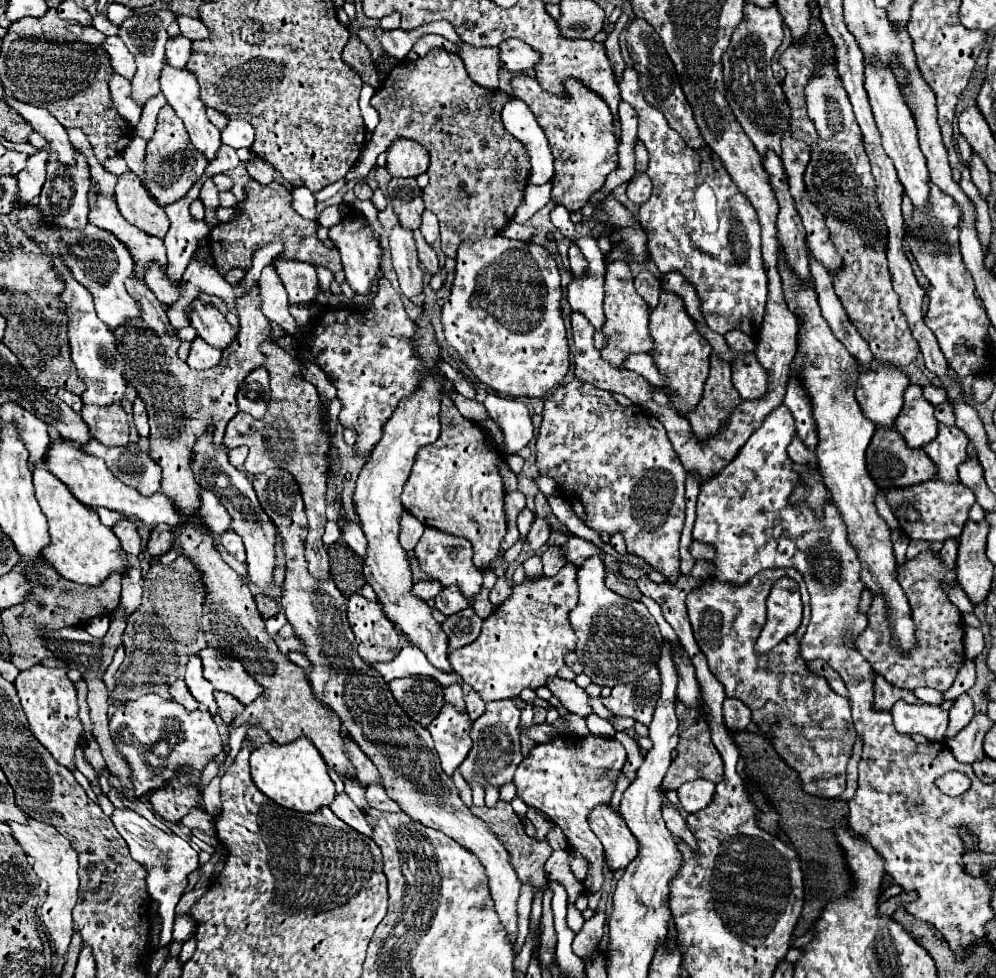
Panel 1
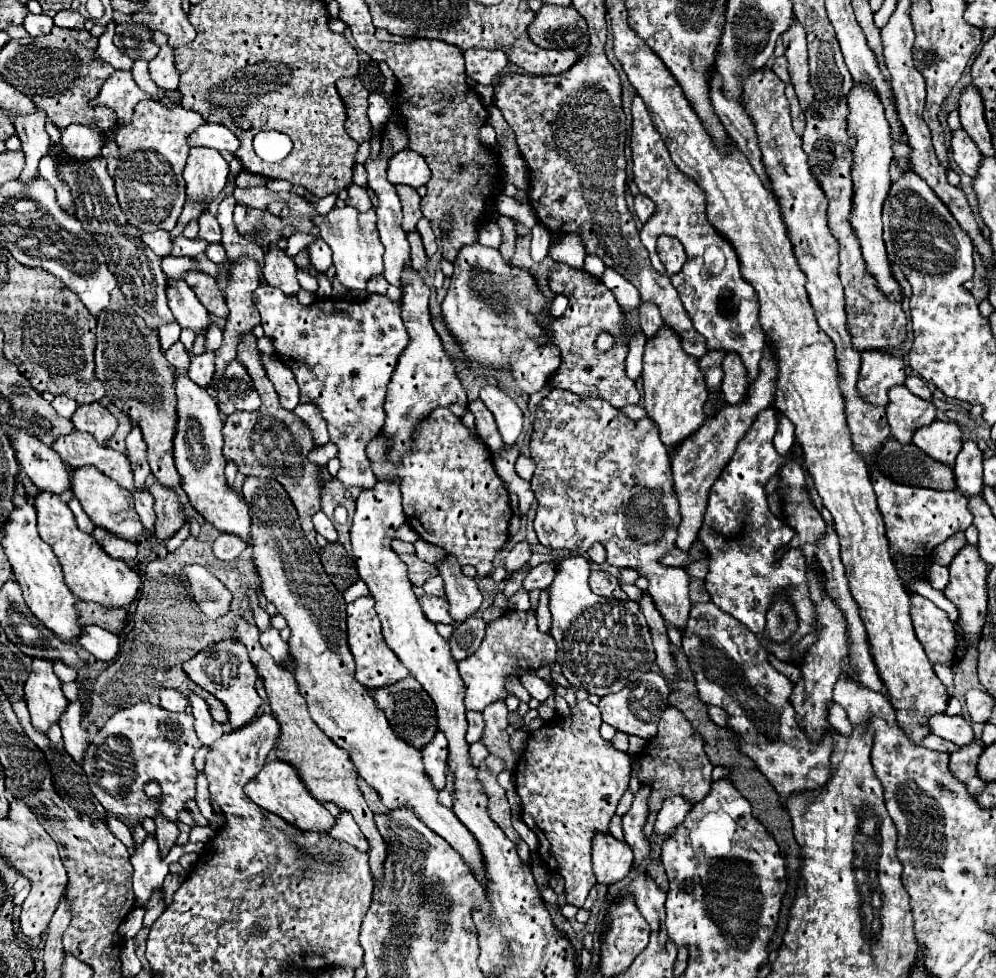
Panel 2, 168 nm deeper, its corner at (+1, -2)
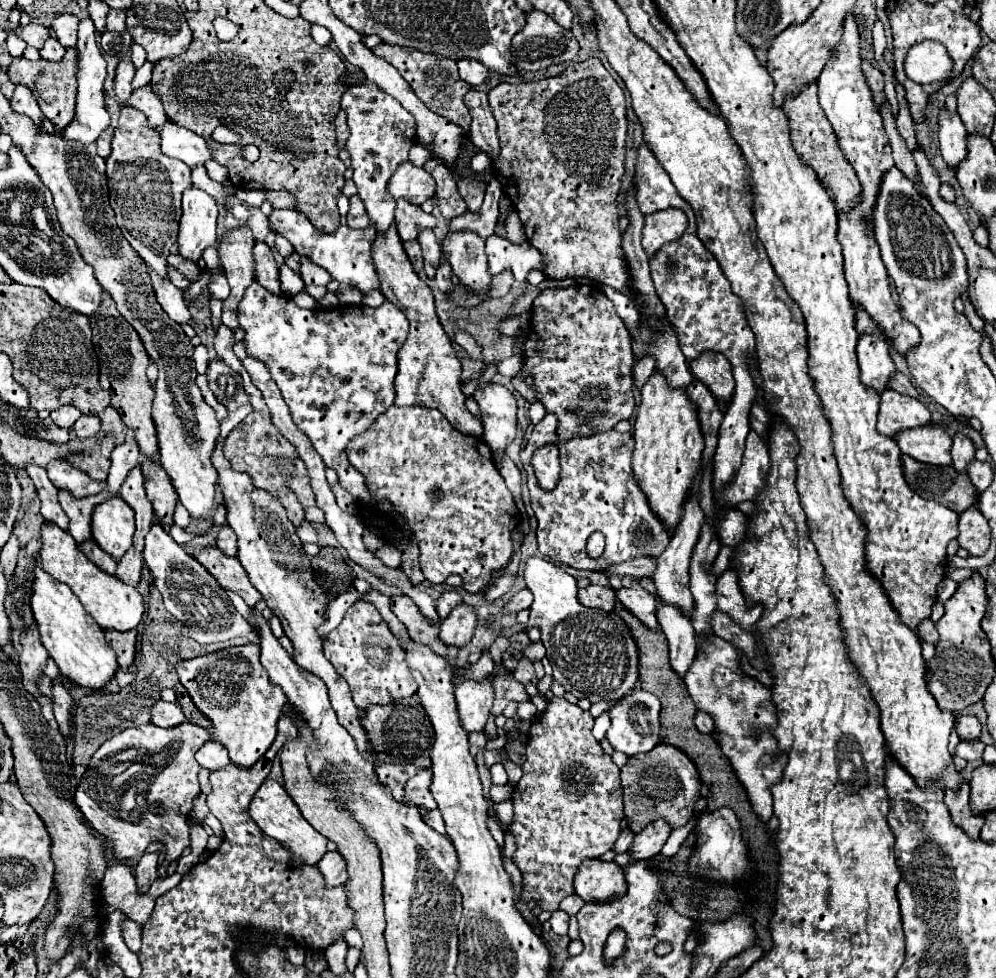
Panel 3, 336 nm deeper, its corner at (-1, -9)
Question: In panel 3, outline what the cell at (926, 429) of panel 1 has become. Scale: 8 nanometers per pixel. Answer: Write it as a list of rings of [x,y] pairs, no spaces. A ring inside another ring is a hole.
[[[892,389],[880,395],[880,413],[878,413],[878,433],[886,437],[896,437],[904,429],[930,425],[932,413],[924,403],[908,395],[900,395]]]

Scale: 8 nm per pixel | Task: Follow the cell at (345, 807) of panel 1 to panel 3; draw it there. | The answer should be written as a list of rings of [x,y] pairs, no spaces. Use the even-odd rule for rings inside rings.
[[[328,851],[320,861],[318,867],[326,879],[326,883],[332,885],[342,885],[346,883],[348,877],[348,863],[342,855],[338,855],[338,851]]]

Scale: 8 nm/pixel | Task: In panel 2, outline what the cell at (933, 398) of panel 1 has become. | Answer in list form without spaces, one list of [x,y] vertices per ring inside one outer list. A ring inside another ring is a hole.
[[[908,376],[906,382],[904,382],[904,386],[906,386],[912,394],[916,394],[916,396],[926,398],[926,400],[932,400],[932,392],[928,390],[928,386],[926,386],[926,382],[924,382],[922,378],[918,378],[918,376]]]

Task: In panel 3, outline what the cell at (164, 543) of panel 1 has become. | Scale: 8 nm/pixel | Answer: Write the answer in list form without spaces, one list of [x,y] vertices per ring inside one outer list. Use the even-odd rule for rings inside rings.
[[[146,457],[140,461],[142,473],[144,473],[144,487],[146,487],[146,497],[154,507],[154,517],[162,525],[172,525],[174,519],[174,509],[178,503],[178,493],[174,485],[170,483],[170,477],[166,471],[162,471],[160,463],[150,463]]]

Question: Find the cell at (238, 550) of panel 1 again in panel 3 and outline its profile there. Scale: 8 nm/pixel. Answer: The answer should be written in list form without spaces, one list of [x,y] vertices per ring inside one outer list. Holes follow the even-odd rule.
[[[222,527],[218,531],[216,545],[228,557],[236,557],[236,553],[238,553],[238,539],[236,539],[236,535],[234,535],[234,531],[230,527]]]

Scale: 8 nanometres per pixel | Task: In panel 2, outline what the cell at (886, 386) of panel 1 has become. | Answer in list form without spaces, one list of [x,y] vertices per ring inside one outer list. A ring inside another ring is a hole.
[[[864,350],[858,390],[862,398],[876,406],[888,404],[888,388],[904,384],[904,360],[882,350]]]

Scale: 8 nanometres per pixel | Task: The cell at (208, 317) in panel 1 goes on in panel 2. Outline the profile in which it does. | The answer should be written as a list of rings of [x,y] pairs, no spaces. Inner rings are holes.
[[[168,280],[166,284],[168,308],[172,310],[176,322],[192,332],[206,332],[210,326],[210,314],[194,296],[192,288],[184,280]]]

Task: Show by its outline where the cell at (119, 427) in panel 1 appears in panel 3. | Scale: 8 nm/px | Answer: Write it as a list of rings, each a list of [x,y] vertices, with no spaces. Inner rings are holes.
[[[82,415],[74,425],[72,429],[76,431],[76,437],[78,439],[92,439],[92,437],[98,437],[100,429],[102,429],[102,421],[100,417],[94,417],[94,415]]]

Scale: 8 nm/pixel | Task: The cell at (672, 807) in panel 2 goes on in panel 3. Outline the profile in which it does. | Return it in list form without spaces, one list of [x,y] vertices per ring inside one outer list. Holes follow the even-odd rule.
[[[656,819],[654,823],[646,825],[642,833],[636,835],[634,843],[630,845],[630,851],[632,851],[632,857],[636,861],[648,861],[652,859],[654,855],[660,853],[660,849],[664,847],[666,839],[670,837],[672,833],[672,827],[664,821],[664,819]]]

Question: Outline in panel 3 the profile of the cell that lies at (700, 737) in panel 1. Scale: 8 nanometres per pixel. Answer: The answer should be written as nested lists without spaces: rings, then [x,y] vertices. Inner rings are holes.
[[[658,743],[652,751],[630,757],[620,773],[624,787],[624,813],[628,817],[628,827],[634,833],[640,833],[658,817],[664,817],[670,827],[678,829],[694,815],[694,805],[700,799],[702,781],[694,761],[678,747]]]

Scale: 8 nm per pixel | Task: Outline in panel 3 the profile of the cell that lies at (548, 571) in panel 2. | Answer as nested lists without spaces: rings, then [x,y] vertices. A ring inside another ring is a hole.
[[[522,589],[522,591],[518,591],[510,601],[508,601],[508,605],[506,605],[506,609],[504,611],[514,611],[514,613],[518,613],[518,611],[522,611],[522,609],[528,609],[530,607],[530,603],[532,603],[532,591],[530,589]]]

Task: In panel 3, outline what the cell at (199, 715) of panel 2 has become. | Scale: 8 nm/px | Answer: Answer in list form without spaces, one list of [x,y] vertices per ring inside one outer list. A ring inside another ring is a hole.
[[[208,739],[196,753],[196,761],[200,763],[200,767],[206,767],[210,771],[224,767],[230,759],[226,753],[226,747],[222,743],[218,743],[216,739]]]

